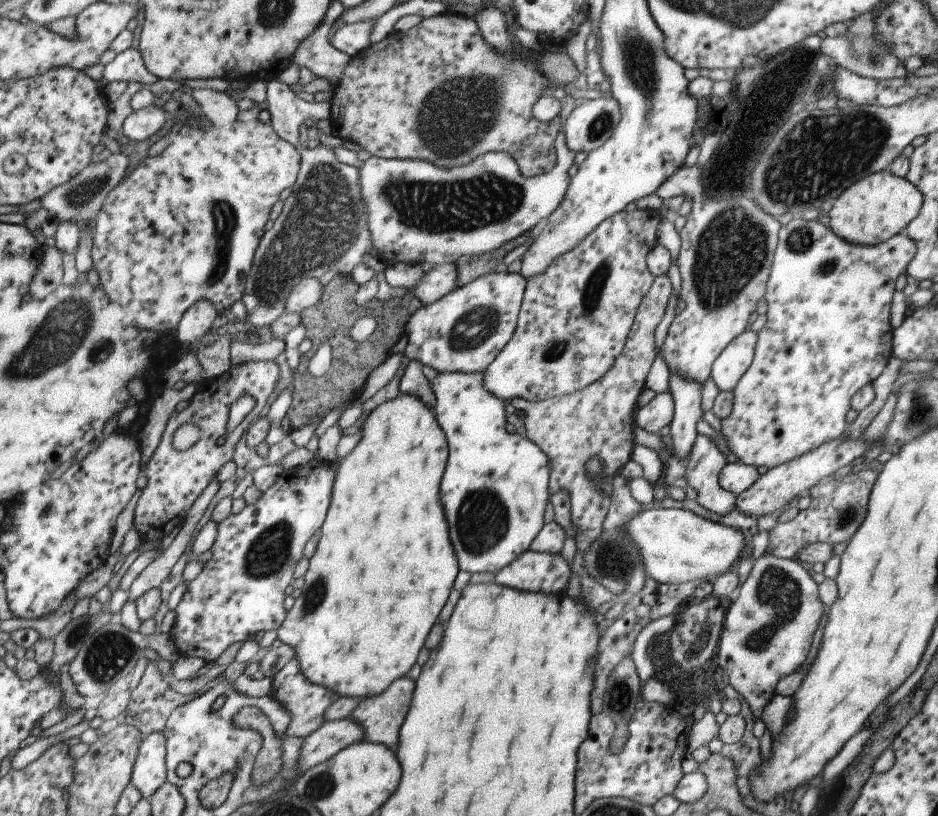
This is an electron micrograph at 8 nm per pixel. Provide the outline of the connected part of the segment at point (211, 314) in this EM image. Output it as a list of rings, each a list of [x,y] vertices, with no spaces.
[[[198,300],[182,316],[176,331],[176,340],[182,345],[188,345],[199,340],[211,330],[217,315],[217,310],[212,302]]]

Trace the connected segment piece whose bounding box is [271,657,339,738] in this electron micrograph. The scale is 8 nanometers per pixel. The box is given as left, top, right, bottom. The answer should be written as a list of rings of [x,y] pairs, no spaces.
[[[293,657],[279,672],[272,678],[273,688],[271,694],[288,712],[290,712],[290,725],[288,726],[286,735],[298,736],[298,738],[306,738],[312,732],[315,732],[318,728],[325,724],[324,712],[326,708],[329,708],[336,700],[338,700],[338,694],[322,688],[322,686],[316,686],[311,683],[310,680],[303,675],[302,670],[299,668],[298,658]]]

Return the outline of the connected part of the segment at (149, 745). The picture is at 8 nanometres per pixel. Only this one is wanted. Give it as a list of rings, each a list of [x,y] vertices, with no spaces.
[[[163,733],[144,736],[136,761],[131,783],[142,798],[149,799],[167,782],[166,740]]]

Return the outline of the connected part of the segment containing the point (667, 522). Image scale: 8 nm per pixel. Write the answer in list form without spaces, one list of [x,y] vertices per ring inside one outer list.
[[[653,505],[638,512],[624,524],[626,538],[638,548],[644,570],[648,577],[656,580],[659,584],[678,585],[690,581],[702,580],[714,582],[718,577],[727,572],[736,572],[738,562],[744,547],[749,540],[744,538],[740,530],[734,530],[730,526],[718,524],[710,520],[704,520],[702,516],[694,514],[688,509],[666,509],[659,505]]]

